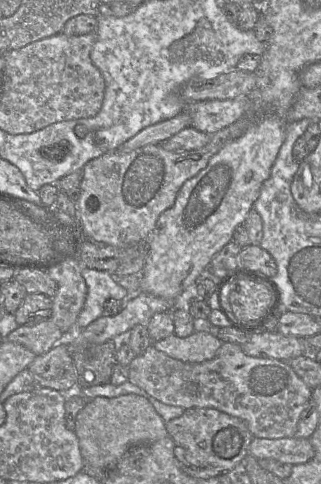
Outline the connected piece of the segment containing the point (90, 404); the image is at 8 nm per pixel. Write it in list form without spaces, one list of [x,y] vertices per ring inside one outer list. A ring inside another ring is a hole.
[[[137,394],[96,397],[87,401],[76,417],[76,436],[86,466],[113,468],[132,447],[148,444],[168,436],[166,423],[151,402]]]

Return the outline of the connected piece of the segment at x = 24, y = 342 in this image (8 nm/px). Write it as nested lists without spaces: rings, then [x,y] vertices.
[[[46,319],[35,325],[18,326],[4,340],[20,344],[38,356],[48,352],[65,337],[50,319]]]

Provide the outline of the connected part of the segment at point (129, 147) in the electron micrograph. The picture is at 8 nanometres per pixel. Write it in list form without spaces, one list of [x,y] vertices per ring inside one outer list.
[[[184,109],[175,117],[150,125],[123,143],[117,150],[130,152],[147,145],[162,144],[181,130],[191,126],[191,116]]]

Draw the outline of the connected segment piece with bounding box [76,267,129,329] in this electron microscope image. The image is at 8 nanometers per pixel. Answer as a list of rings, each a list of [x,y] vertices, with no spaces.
[[[83,267],[81,274],[87,285],[87,297],[78,316],[76,329],[84,329],[102,317],[107,300],[126,301],[129,296],[128,291],[115,281],[110,272]]]

